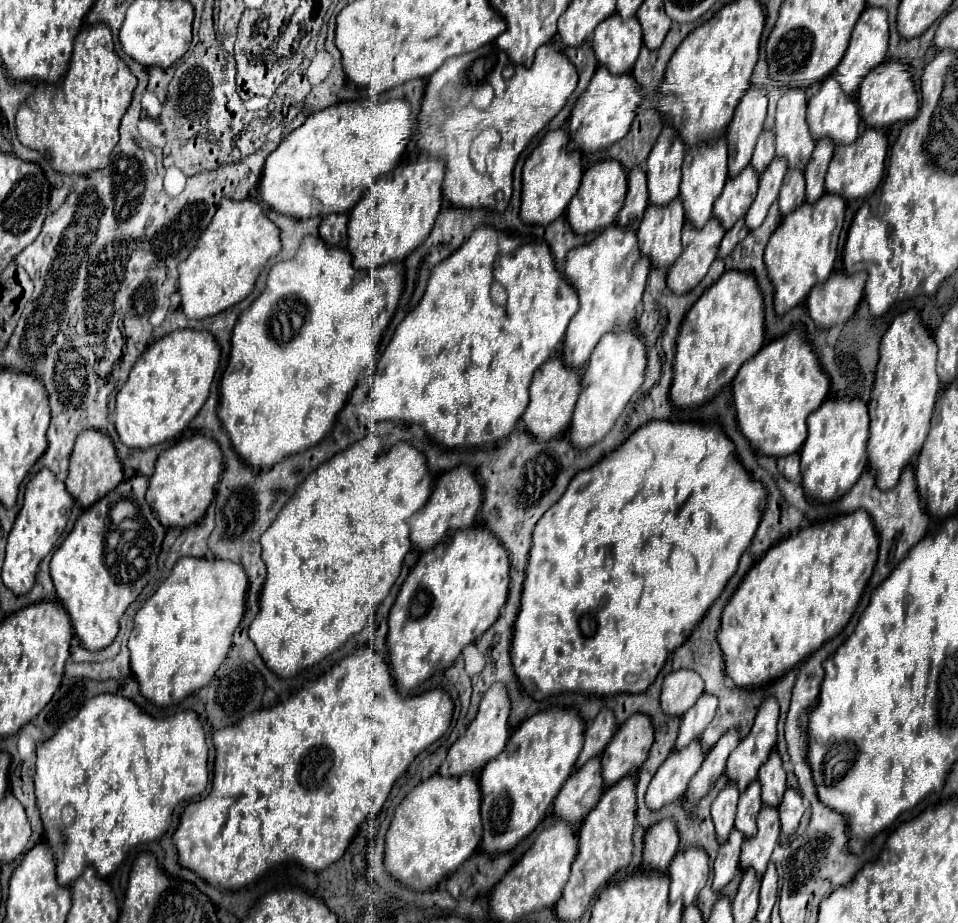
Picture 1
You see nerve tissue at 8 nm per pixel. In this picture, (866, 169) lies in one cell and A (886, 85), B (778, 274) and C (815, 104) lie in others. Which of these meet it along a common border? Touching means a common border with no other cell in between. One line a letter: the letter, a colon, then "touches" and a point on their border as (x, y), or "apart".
A: touches (875, 128)
B: touches (837, 194)
C: touches (850, 143)

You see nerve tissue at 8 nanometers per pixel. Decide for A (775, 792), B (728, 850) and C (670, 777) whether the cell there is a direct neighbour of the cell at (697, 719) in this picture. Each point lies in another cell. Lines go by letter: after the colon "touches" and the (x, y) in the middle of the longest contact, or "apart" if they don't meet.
A: apart
B: apart
C: touches (686, 745)

